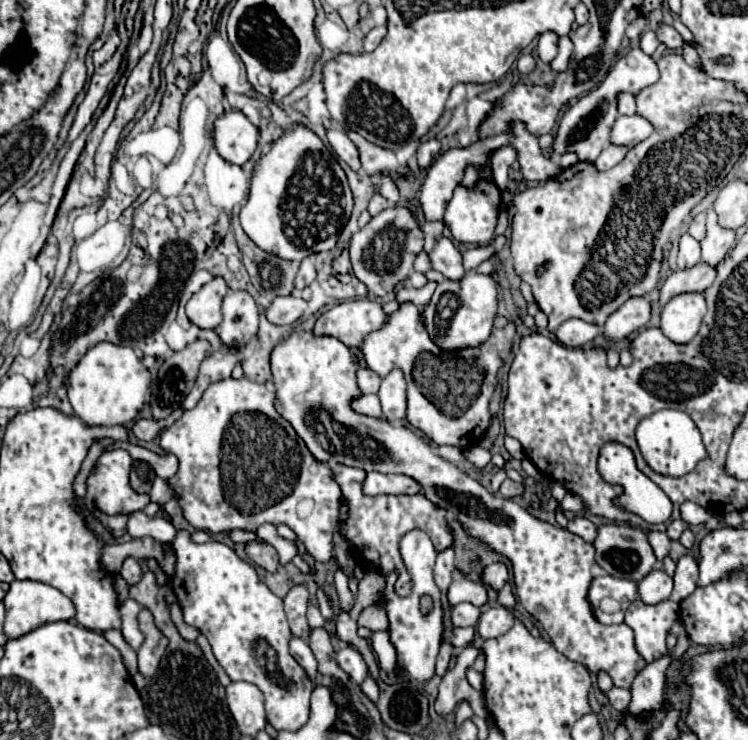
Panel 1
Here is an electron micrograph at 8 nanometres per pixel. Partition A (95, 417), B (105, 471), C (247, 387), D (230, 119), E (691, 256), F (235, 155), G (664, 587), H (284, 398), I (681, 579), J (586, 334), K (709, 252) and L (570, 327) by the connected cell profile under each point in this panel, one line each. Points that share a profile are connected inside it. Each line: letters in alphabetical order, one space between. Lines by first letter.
A
B
C
D F
E
G
H
I
J L
K

